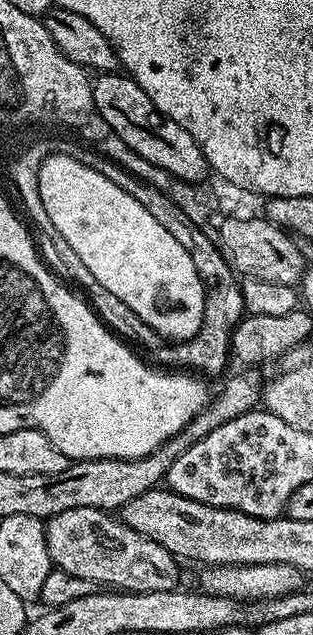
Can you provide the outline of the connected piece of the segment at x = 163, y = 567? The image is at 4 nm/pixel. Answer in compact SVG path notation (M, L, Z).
M68 508L68 512L60 512L45 519L44 525L51 563L72 576L92 580L102 588L113 588L115 591L131 594L172 590L179 585L179 559L172 552L168 552L168 548L156 544L156 540L148 540L148 536L140 536L140 532L128 528L128 524L124 524L121 517L113 513L96 508Z

